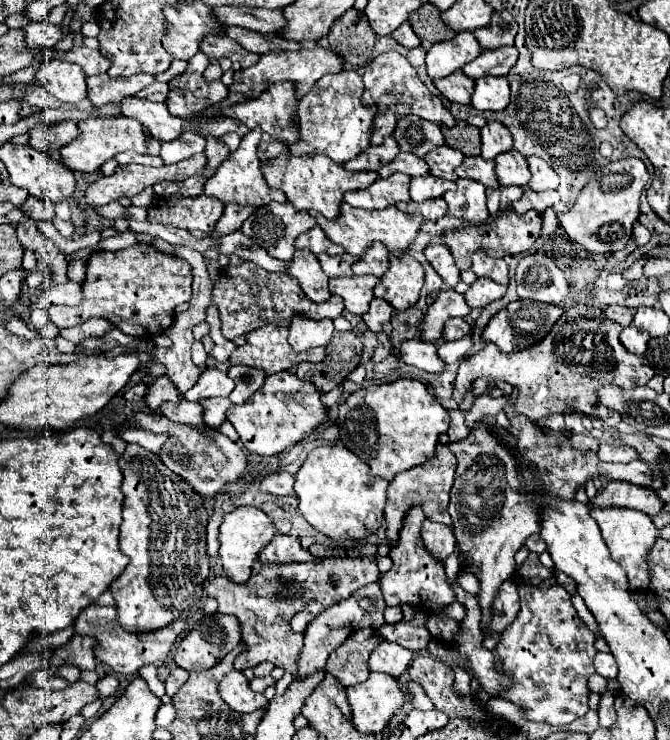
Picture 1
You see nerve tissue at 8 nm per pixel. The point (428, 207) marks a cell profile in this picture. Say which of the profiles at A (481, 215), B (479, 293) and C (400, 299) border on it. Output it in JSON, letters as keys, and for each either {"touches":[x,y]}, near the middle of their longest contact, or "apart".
{"A":{"touches":[446,204]},"B":"apart","C":"apart"}

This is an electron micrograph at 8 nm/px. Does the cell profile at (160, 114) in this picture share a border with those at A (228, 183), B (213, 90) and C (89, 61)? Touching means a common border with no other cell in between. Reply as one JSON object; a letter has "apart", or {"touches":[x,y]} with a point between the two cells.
{"A":"apart","B":{"touches":[172,114]},"C":"apart"}

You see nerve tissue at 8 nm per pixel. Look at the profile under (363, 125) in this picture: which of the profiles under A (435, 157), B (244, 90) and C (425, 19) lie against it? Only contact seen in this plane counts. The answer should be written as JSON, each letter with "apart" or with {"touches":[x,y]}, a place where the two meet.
{"A":"apart","B":{"touches":[319,79]},"C":"apart"}

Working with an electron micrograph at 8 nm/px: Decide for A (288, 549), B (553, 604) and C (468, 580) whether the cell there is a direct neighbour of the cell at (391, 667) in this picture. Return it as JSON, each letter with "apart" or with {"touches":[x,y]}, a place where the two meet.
{"A":"apart","B":"apart","C":"apart"}

